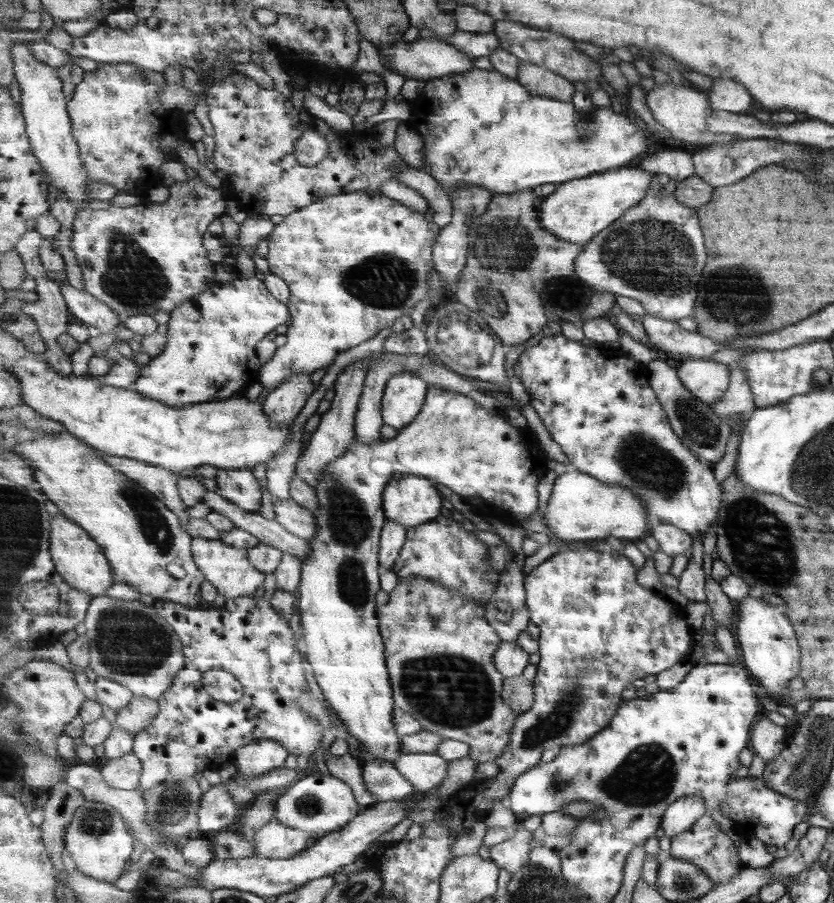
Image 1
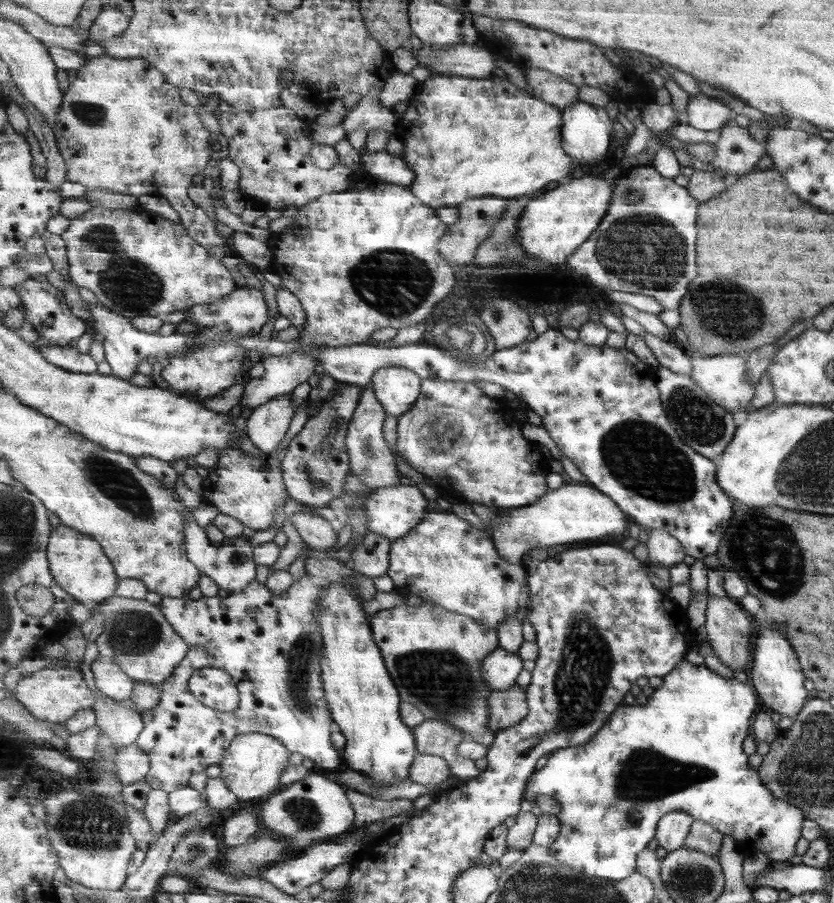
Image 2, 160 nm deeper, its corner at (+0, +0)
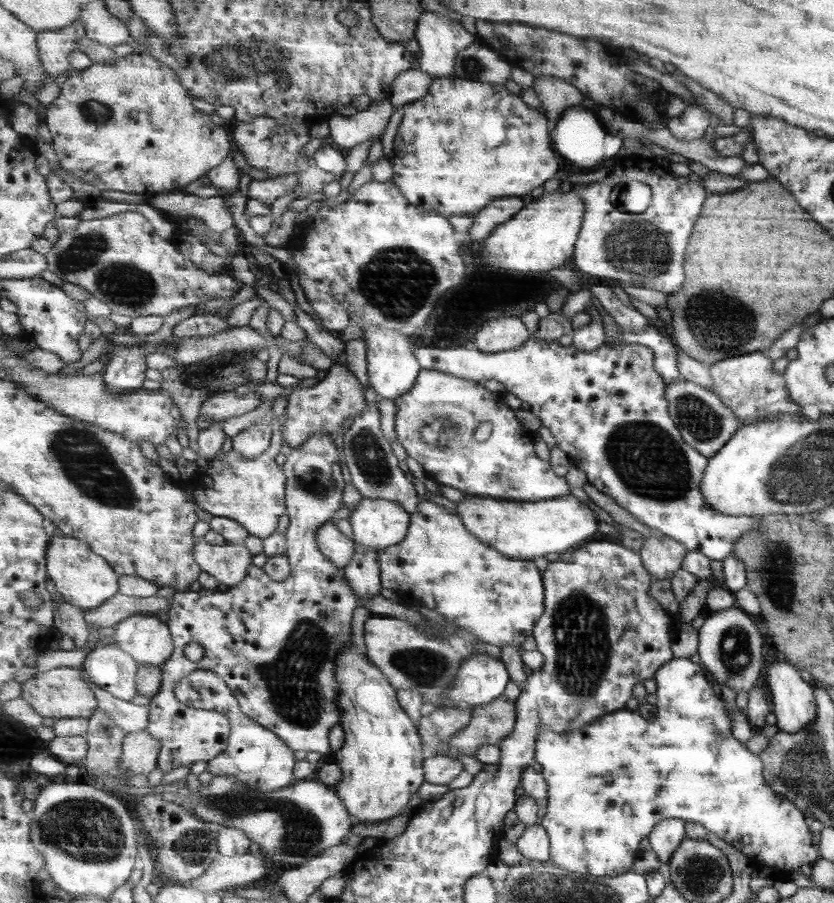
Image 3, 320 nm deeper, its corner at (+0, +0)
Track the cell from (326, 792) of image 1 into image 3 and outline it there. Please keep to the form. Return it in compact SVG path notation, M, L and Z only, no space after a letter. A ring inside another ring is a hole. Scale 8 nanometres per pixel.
M191 774L183 778L188 785L185 797L193 805L192 812L202 821L221 828L238 828L259 844L261 852L285 866L297 868L311 858L318 858L327 848L339 846L351 835L355 819L345 809L345 802L334 788L316 778L299 780L277 792L248 789L235 775L215 775L209 786L195 781Z

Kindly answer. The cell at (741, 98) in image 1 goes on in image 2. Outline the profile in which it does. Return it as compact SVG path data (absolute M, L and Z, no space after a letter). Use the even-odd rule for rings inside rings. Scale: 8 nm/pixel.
M701 92L690 96L687 107L687 124L697 130L711 132L722 128L730 116L734 116L732 110L719 99L707 96Z

